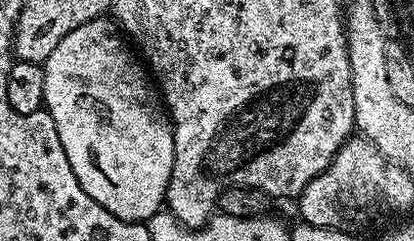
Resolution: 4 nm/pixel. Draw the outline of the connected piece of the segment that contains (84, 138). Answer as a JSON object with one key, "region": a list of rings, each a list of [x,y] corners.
{"region":[[[101,16],[74,28],[70,36],[58,40],[58,48],[50,52],[42,65],[46,76],[44,106],[58,128],[62,148],[66,148],[66,160],[74,168],[78,184],[106,212],[127,222],[144,222],[161,213],[176,159],[172,119],[145,63],[122,37],[117,23],[111,17]]]}

